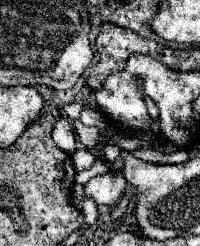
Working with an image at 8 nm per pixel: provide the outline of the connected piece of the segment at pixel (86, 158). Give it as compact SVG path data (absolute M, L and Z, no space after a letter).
M77 149L71 157L73 157L73 165L77 171L85 171L95 163L95 155L89 149Z

